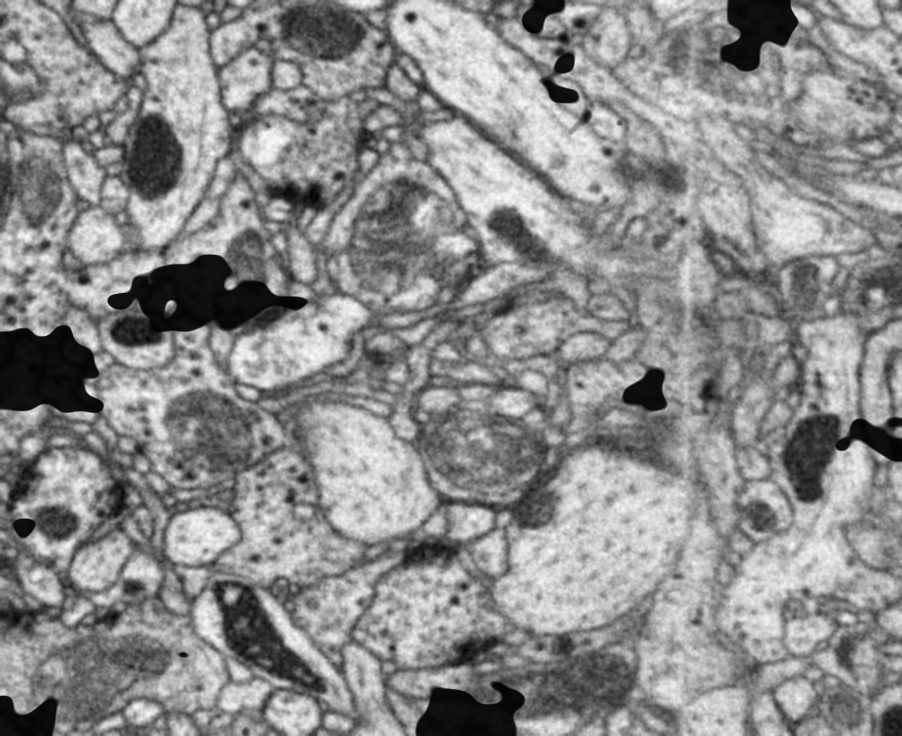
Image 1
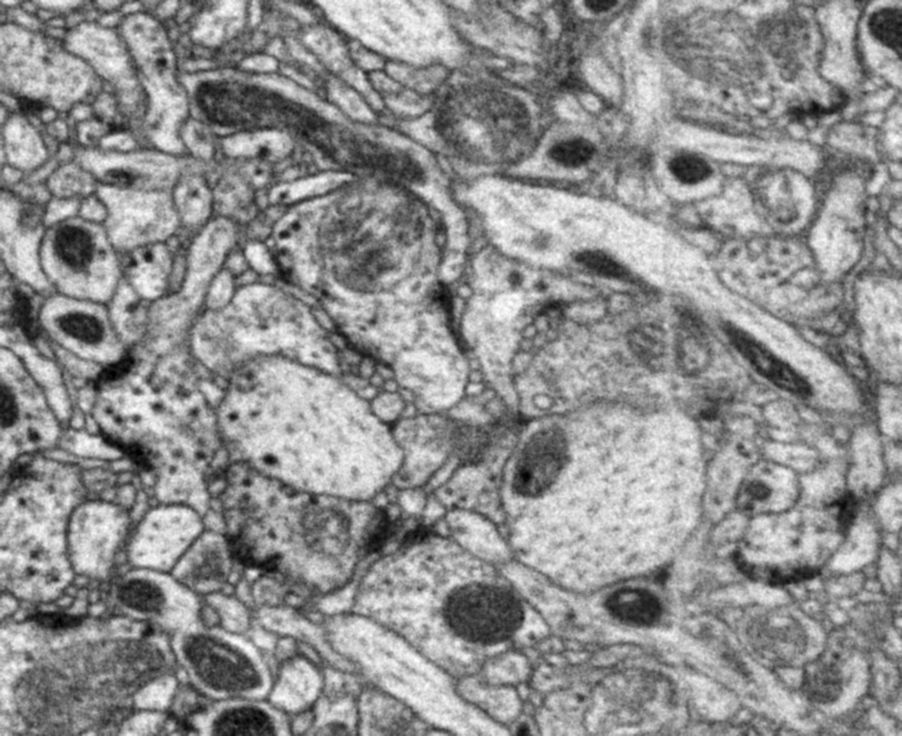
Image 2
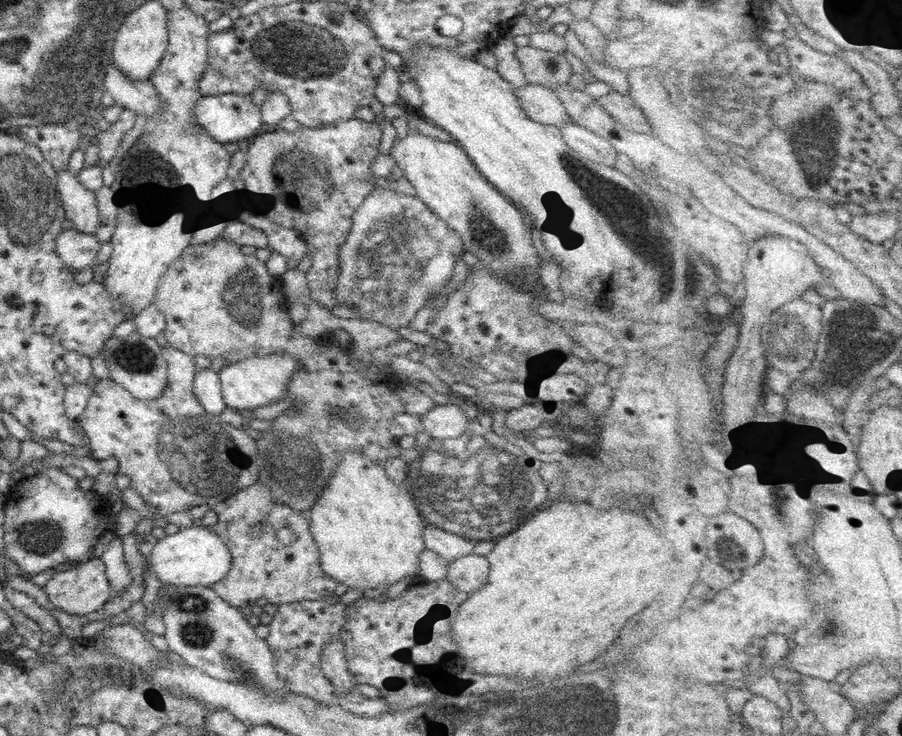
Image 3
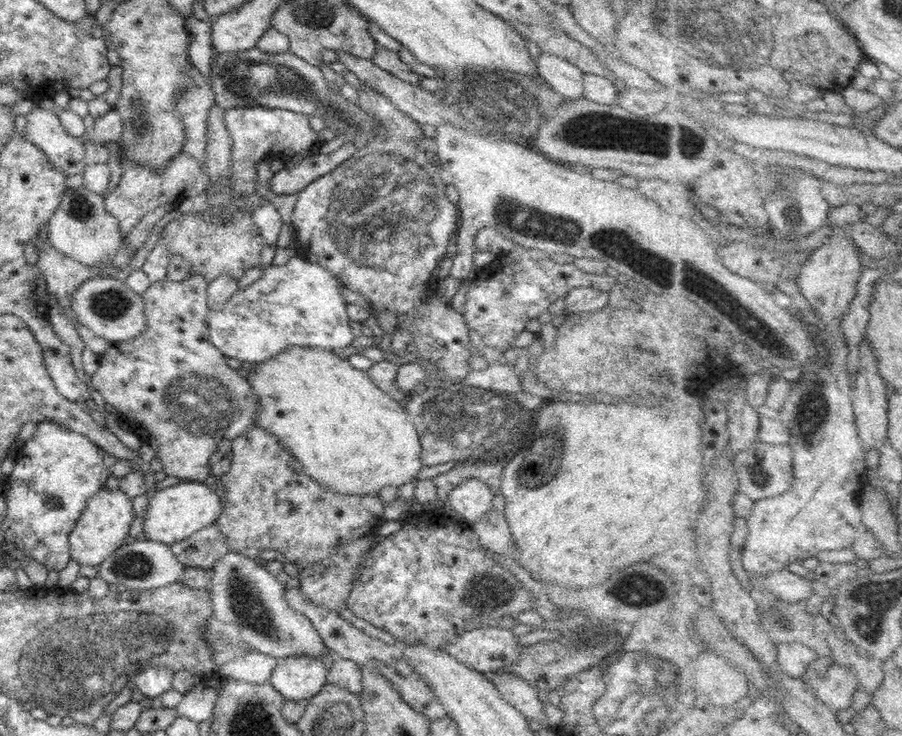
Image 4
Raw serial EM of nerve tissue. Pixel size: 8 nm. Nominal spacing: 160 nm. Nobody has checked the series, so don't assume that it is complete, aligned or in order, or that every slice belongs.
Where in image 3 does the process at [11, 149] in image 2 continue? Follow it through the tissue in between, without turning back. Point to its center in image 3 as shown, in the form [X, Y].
[81, 207]

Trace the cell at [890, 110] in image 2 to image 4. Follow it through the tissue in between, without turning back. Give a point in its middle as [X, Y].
[901, 126]

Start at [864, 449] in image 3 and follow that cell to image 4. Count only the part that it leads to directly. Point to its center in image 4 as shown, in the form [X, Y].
[899, 329]

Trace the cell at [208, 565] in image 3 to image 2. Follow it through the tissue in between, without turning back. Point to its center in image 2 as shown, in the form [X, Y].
[167, 532]

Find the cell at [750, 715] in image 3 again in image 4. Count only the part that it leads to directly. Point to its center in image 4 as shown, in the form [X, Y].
[795, 658]

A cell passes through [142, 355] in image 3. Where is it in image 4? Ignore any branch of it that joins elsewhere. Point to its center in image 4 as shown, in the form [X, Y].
[108, 307]

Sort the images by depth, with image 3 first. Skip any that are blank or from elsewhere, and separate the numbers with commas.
3, 1, 4, 2

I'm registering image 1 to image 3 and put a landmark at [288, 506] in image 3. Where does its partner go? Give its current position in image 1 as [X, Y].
[306, 483]

